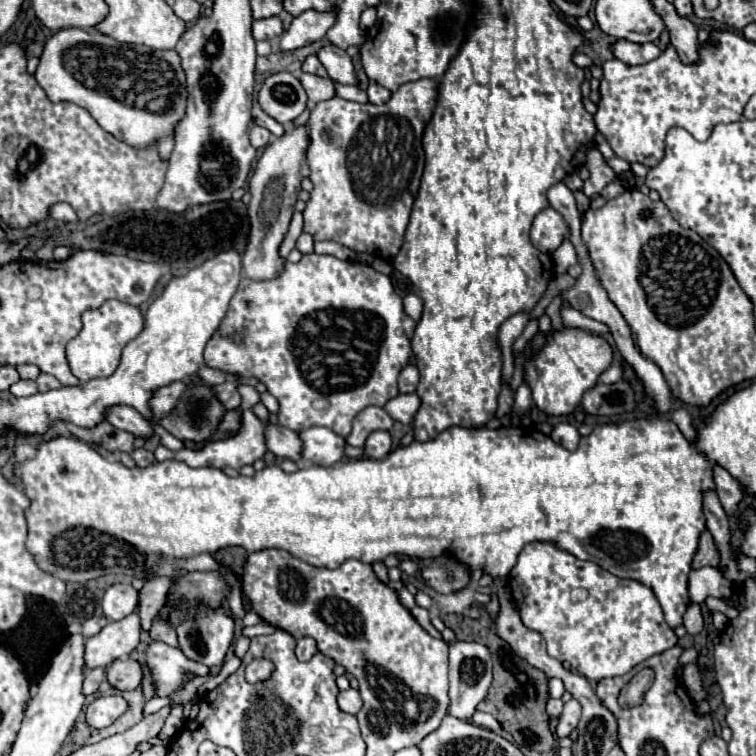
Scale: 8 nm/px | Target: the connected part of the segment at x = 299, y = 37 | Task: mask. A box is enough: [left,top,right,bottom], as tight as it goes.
[281,10,335,50]

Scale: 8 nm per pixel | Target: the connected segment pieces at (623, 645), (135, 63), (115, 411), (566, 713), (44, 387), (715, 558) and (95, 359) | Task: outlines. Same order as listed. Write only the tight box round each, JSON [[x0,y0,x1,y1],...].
[[507,544,679,680],[35,28,185,148],[105,406,153,438],[555,700,581,738],[37,374,61,392],[693,530,719,570],[67,300,143,382]]

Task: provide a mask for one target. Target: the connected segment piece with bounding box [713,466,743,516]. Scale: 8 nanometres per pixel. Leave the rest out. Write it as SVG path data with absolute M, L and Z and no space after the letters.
M721 466L713 468L713 476L715 476L715 486L717 486L717 496L725 508L725 512L729 516L733 516L739 508L739 502L743 500L743 492L737 484L737 480Z

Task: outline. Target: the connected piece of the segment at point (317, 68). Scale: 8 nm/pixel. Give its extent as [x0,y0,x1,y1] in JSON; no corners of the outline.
[303,56,327,76]

